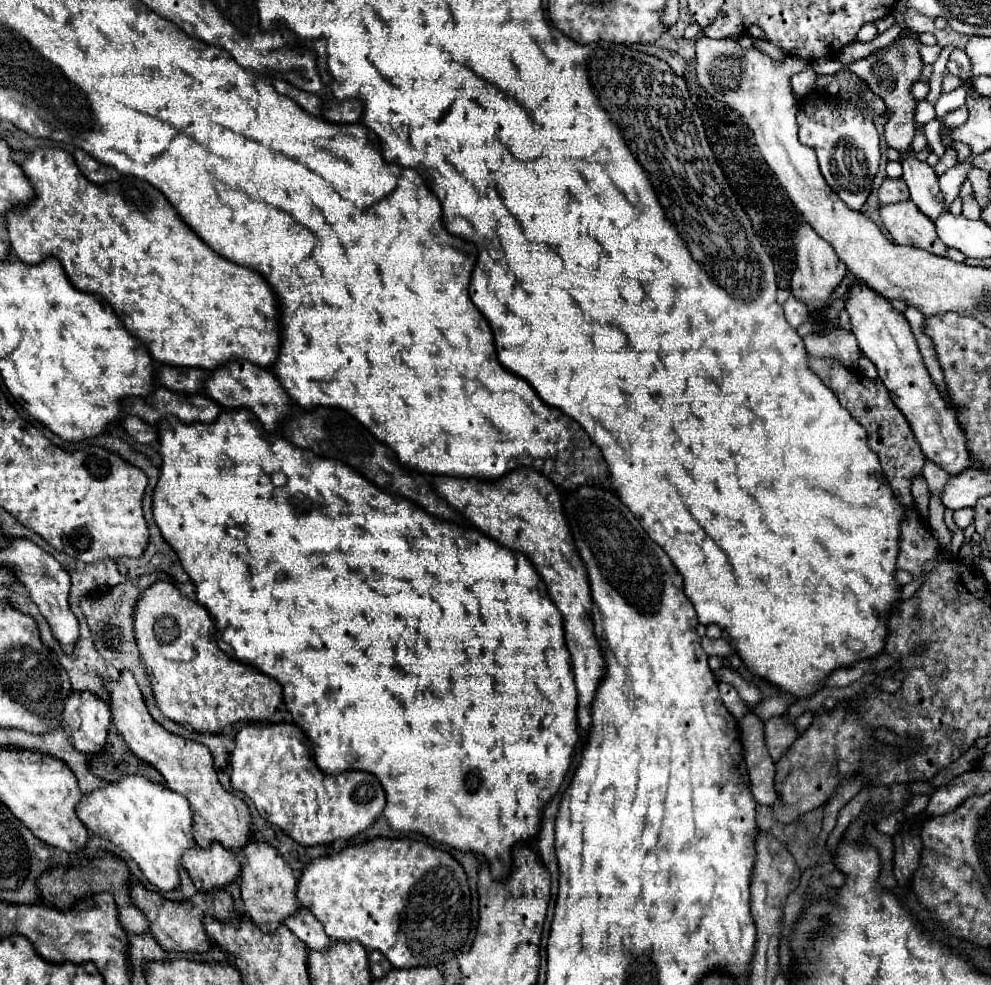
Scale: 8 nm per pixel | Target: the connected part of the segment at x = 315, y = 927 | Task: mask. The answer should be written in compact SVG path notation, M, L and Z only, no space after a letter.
M300 906L292 918L286 918L284 924L310 948L310 950L324 950L328 948L328 936L320 922L316 922L314 914Z

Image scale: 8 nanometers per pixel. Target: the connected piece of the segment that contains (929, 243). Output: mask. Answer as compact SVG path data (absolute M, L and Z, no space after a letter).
M896 202L880 206L880 218L896 244L916 246L936 256L946 256L946 246L940 242L934 222L924 216L914 202Z

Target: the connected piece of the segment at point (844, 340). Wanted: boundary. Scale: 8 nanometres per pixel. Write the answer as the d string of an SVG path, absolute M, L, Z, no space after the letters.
M834 328L828 334L808 334L804 338L804 342L806 342L806 350L810 356L832 358L848 370L858 368L860 348L858 348L858 342L852 332Z

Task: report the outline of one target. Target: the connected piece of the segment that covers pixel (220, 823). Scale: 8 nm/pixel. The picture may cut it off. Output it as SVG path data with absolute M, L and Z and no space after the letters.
M122 670L118 680L104 682L104 688L110 694L110 712L112 712L112 724L116 730L124 736L130 750L154 766L166 780L166 786L178 794L182 794L192 808L192 834L196 838L196 844L200 848L210 848L210 844L216 840L226 850L236 852L242 850L250 838L250 810L246 802L222 788L218 782L210 750L204 744L184 740L168 730L164 730L150 714L144 704L144 698L140 694L140 688L132 676L130 670Z

